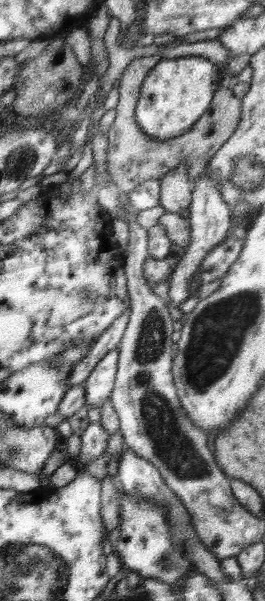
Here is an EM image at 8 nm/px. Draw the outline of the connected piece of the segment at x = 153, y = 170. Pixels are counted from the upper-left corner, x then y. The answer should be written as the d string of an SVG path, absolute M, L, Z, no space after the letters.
M160 56L136 58L130 62L122 74L119 84L119 104L116 108L116 118L108 130L108 173L110 180L121 191L129 193L149 179L163 178L181 165L188 166L189 180L192 182L200 176L211 158L219 152L236 128L243 120L243 102L235 98L231 89L221 87L217 90L217 98L213 98L212 107L180 137L159 142L147 135L135 119L139 88L144 84L145 77L155 64L161 61Z

